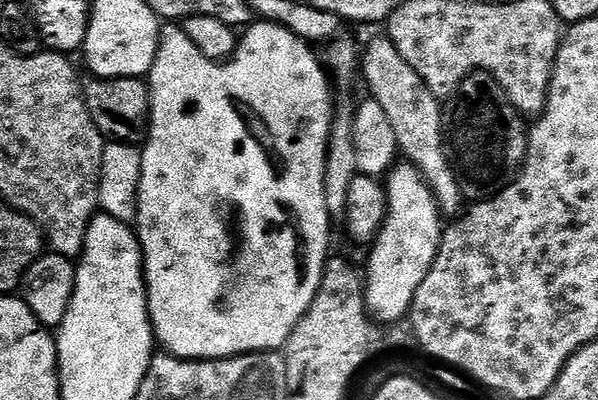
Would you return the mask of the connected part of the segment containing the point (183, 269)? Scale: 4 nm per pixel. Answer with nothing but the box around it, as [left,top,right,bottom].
[135,20,334,358]

